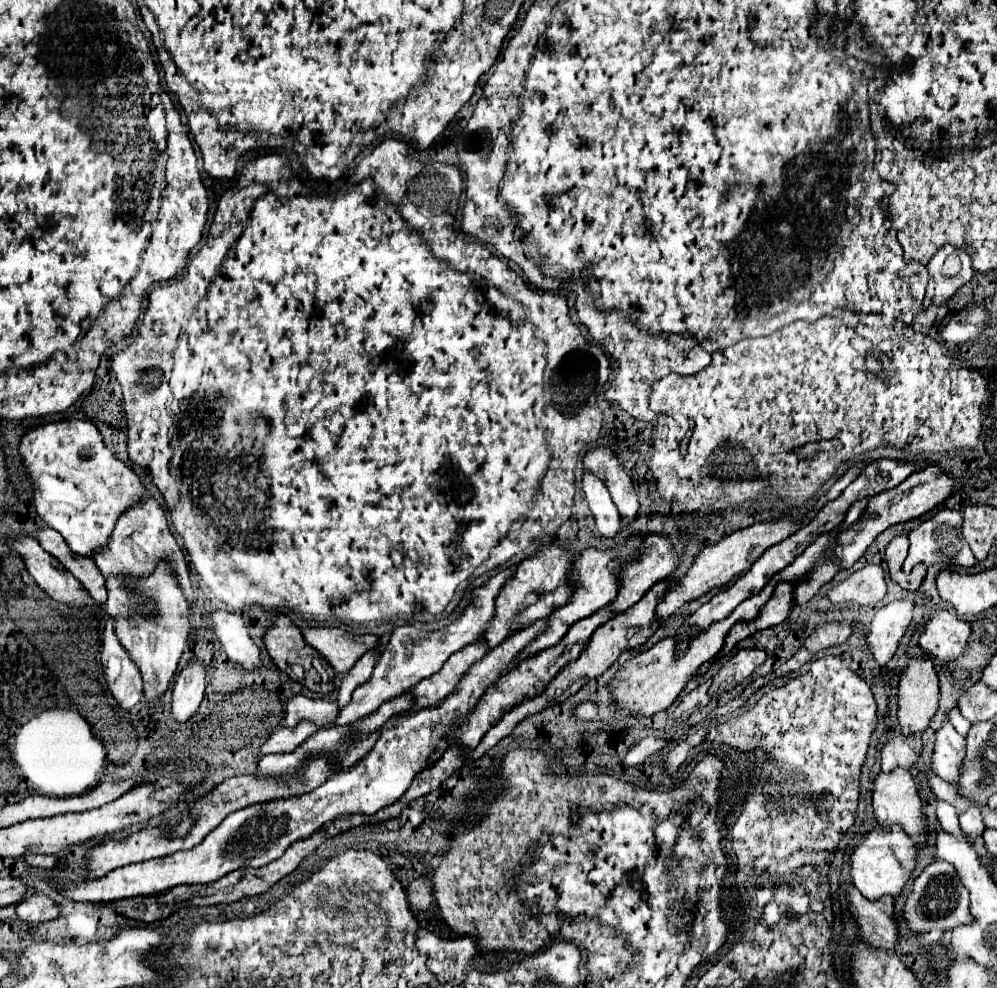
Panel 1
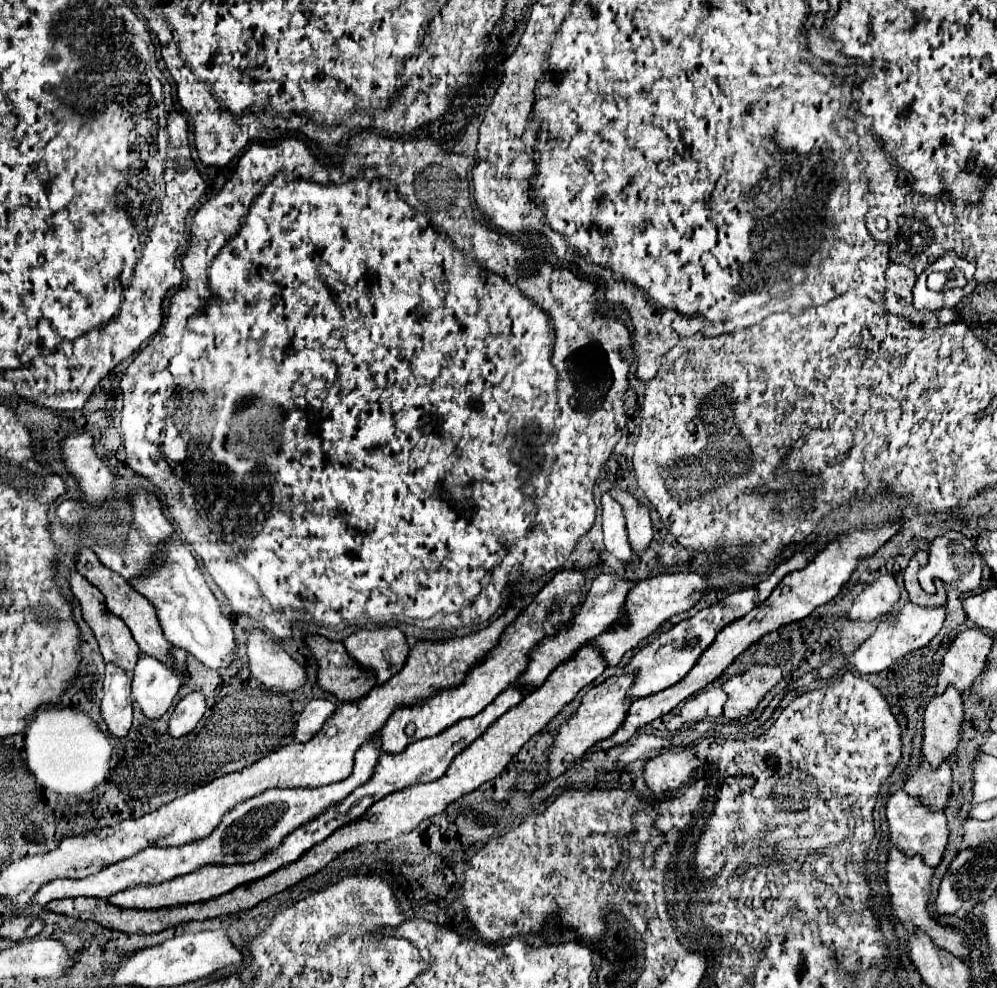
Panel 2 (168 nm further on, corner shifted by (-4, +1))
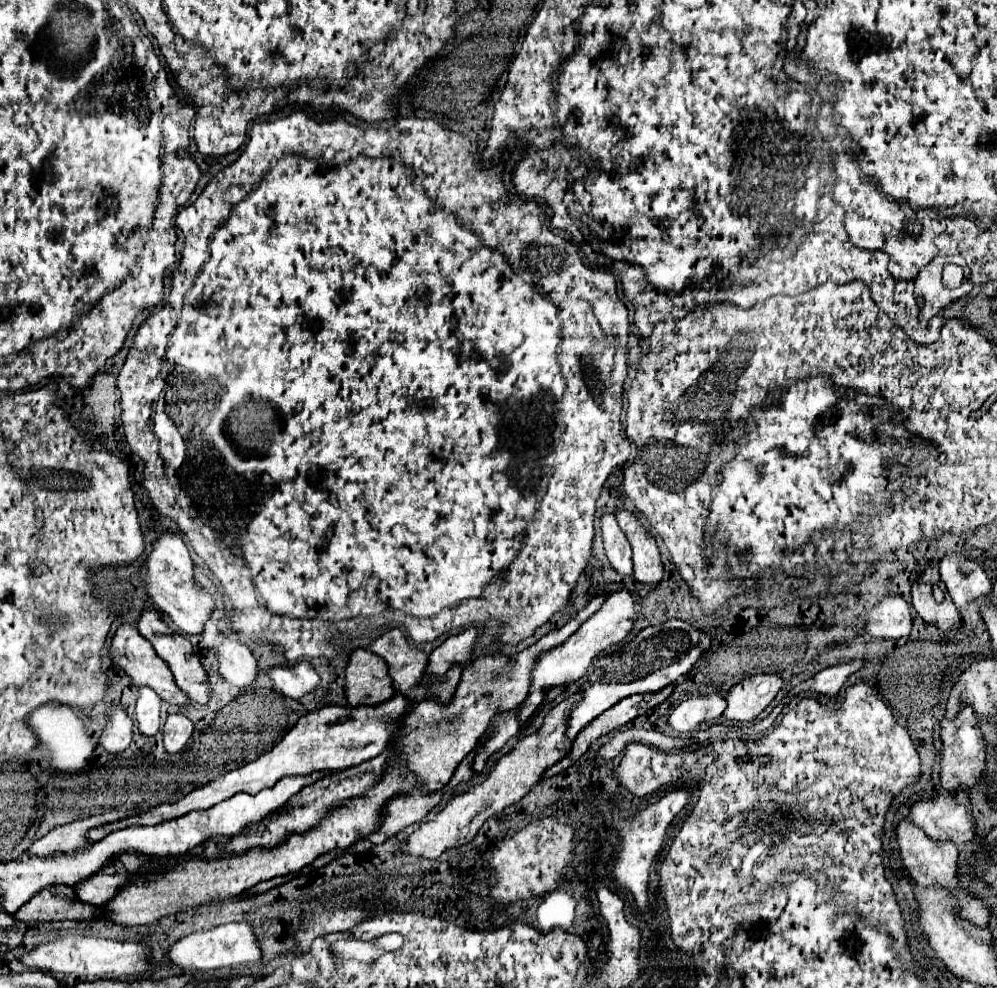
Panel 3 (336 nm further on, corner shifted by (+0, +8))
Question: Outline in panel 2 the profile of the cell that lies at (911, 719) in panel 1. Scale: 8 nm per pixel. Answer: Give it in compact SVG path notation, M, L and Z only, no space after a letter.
M948 686L944 694L928 698L922 724L922 754L932 766L956 752L960 722L962 698L954 686Z

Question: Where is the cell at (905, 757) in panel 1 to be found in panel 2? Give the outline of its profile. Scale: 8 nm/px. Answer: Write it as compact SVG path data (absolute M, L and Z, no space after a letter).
M922 762L916 772L912 772L904 784L904 790L912 796L924 798L932 808L942 810L948 802L952 786L952 772L946 762L938 768L932 768L928 762Z

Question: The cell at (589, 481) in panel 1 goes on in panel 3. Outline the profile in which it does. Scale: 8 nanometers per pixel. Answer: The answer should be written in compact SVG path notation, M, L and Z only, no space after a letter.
M606 513L602 517L602 537L604 537L604 549L606 549L606 557L608 557L610 565L620 575L630 577L634 573L632 549L630 549L630 543L626 539L626 535L622 533L622 529L618 527L618 521L612 513Z

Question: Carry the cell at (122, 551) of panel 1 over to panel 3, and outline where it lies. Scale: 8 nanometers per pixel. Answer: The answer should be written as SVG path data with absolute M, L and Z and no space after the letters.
M196 565L196 581L212 591L214 599L216 599L216 611L212 613L212 619L206 623L204 633L200 635L202 643L208 647L216 647L218 657L220 657L220 673L226 681L230 681L236 687L248 687L256 681L258 677L258 661L254 659L254 655L250 653L250 649L238 641L234 641L228 635L218 633L218 623L224 617L224 607L222 607L222 597L216 593L212 581L208 579L208 575L204 575L204 569L200 565Z

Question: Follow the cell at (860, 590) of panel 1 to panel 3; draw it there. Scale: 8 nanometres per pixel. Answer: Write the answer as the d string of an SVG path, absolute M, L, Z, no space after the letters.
M884 597L880 605L870 609L866 631L878 639L910 637L912 615L902 597Z

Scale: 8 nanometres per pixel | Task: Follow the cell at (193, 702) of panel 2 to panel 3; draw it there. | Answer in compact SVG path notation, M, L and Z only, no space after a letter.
M170 715L164 723L164 749L168 755L176 755L184 749L192 735L192 721L184 715Z

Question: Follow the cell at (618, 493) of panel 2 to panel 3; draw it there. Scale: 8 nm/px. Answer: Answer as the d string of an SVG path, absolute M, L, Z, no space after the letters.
M616 511L616 519L634 551L634 579L652 589L658 587L664 577L664 563L654 537L630 511Z

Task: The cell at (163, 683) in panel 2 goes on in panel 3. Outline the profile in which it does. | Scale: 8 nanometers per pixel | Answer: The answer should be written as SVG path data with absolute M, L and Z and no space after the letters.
M140 687L136 703L136 727L146 737L154 737L160 727L160 699L148 687Z

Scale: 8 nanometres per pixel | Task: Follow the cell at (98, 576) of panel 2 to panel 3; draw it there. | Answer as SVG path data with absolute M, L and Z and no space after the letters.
M150 607L144 609L144 613L142 613L142 617L140 617L140 621L138 621L136 627L138 627L140 635L144 635L152 643L156 655L162 657L170 665L170 669L174 673L174 679L176 679L176 685L190 697L192 703L198 703L198 705L206 707L208 701L210 701L210 697L212 697L212 689L208 685L208 673L204 671L200 659L194 655L194 649L192 649L190 641L184 639L182 635L174 635L170 631L170 627L162 621L162 617L156 611L152 611Z

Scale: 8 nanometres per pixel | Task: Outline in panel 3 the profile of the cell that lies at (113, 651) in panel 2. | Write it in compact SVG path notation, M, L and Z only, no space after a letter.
M122 625L116 635L114 635L114 641L112 641L112 653L118 653L122 655L118 659L118 667L132 679L132 683L136 687L150 687L156 691L156 695L172 705L178 705L178 707L188 707L190 705L190 699L188 695L176 687L174 683L174 675L168 667L168 663L164 663L160 657L156 657L156 651L152 649L152 645L140 635L140 631L136 627L130 627L130 625Z

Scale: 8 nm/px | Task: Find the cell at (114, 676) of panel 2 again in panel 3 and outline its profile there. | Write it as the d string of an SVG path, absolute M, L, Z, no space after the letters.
M110 705L108 723L100 737L100 745L104 747L106 753L118 755L128 749L130 741L132 741L132 719L120 705Z

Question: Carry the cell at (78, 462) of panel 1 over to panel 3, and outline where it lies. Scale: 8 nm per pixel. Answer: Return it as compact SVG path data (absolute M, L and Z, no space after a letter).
M162 533L160 539L154 543L154 551L150 553L140 573L146 581L148 593L154 603L172 617L172 621L188 635L200 635L204 631L204 623L210 619L212 611L216 609L212 595L202 589L194 579L194 561L184 545L184 541L174 533Z

